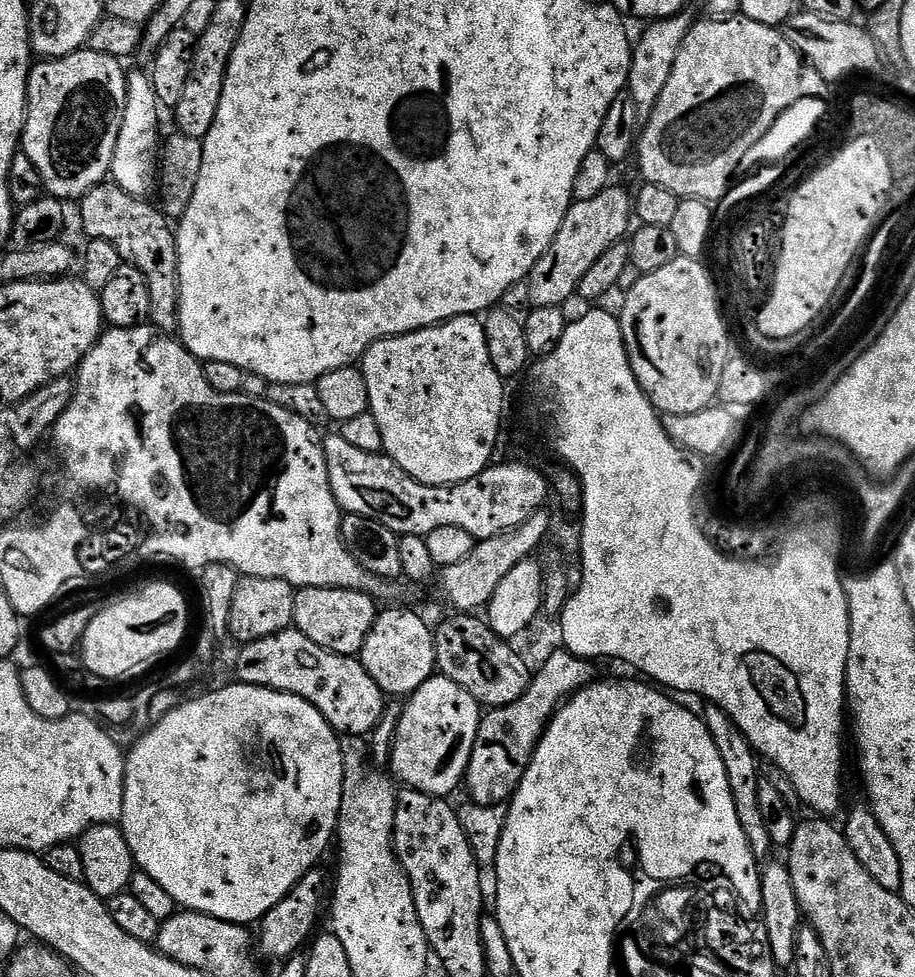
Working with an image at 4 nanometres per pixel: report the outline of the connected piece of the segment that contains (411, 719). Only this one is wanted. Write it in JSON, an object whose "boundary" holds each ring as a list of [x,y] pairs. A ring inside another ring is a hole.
{"boundary":[[[433,674],[426,682],[422,682],[422,686],[418,686],[416,692],[407,697],[403,705],[400,721],[396,727],[396,736],[392,739],[390,765],[392,764],[393,773],[391,772],[391,775],[397,781],[400,779],[405,789],[437,798],[451,797],[451,792],[459,784],[461,787],[465,779],[481,719],[482,706],[466,689],[458,686],[458,682],[450,678]]]}

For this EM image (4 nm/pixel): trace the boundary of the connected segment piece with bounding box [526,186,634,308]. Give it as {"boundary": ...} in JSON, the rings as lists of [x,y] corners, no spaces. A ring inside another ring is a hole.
{"boundary":[[[608,187],[602,194],[598,194],[598,198],[577,200],[569,208],[554,242],[528,274],[526,283],[532,308],[567,305],[567,300],[577,295],[582,278],[586,278],[586,270],[590,270],[590,266],[594,266],[594,262],[606,254],[611,244],[621,243],[629,235],[628,216],[630,220],[634,204],[629,193],[627,196],[616,187]]]}

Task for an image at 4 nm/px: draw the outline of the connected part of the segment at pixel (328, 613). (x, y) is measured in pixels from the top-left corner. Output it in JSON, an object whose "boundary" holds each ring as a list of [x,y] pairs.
{"boundary":[[[301,588],[294,598],[292,623],[310,642],[339,656],[356,656],[362,650],[378,615],[378,607],[367,592],[345,588]]]}

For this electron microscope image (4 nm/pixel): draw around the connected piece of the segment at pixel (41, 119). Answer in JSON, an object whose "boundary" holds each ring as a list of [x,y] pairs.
{"boundary":[[[81,50],[68,56],[45,59],[29,71],[28,111],[24,118],[22,150],[30,162],[38,166],[38,174],[42,174],[49,197],[61,202],[76,202],[91,188],[96,188],[109,179],[114,146],[118,146],[118,134],[122,130],[128,97],[126,68],[120,63],[115,56]]]}

